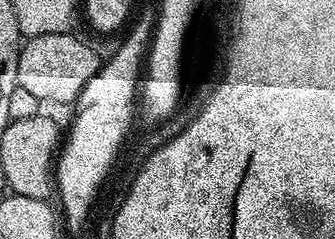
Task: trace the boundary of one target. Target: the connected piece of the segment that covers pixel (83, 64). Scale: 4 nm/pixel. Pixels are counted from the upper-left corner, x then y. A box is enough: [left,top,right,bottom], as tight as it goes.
[16,31,102,105]

